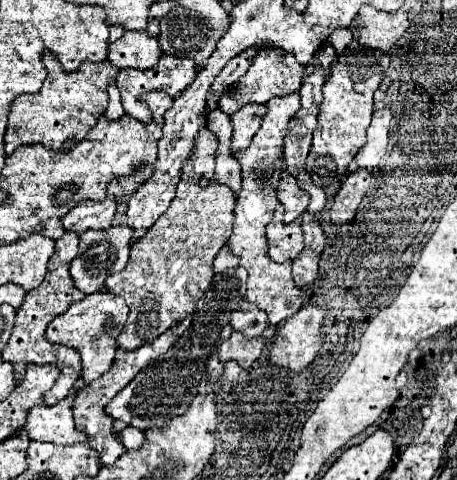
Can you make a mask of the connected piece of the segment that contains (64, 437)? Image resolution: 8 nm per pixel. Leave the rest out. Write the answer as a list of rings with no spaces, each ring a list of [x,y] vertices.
[[[77,388],[69,392],[63,402],[57,402],[55,406],[35,406],[31,408],[25,430],[31,440],[43,440],[53,444],[73,444],[73,442],[85,442],[85,434],[79,432],[73,424],[71,406],[75,400]]]

